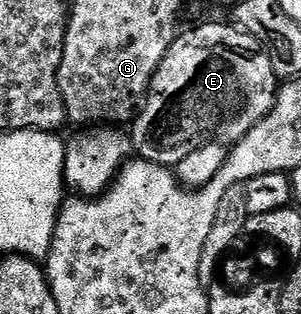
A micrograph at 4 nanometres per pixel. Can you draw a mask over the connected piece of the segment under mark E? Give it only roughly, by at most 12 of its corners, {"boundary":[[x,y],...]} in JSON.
{"boundary":[[182,30],[131,124],[140,158],[176,168],[238,143],[279,80],[258,39]]}

